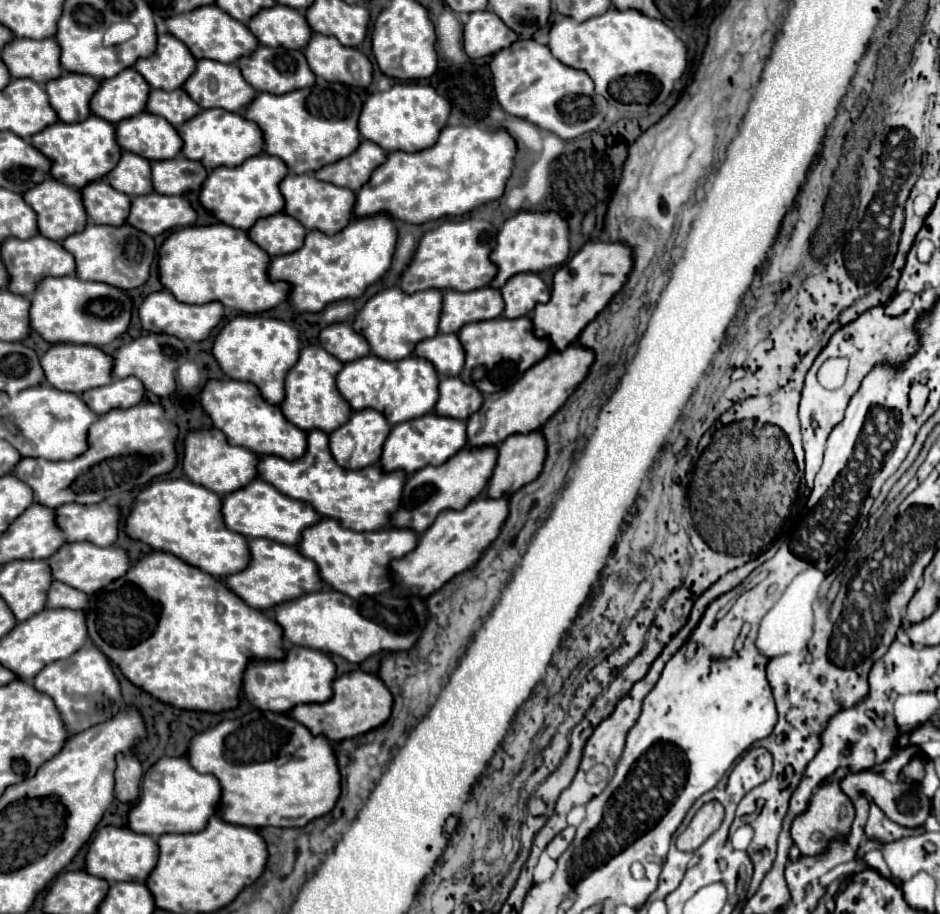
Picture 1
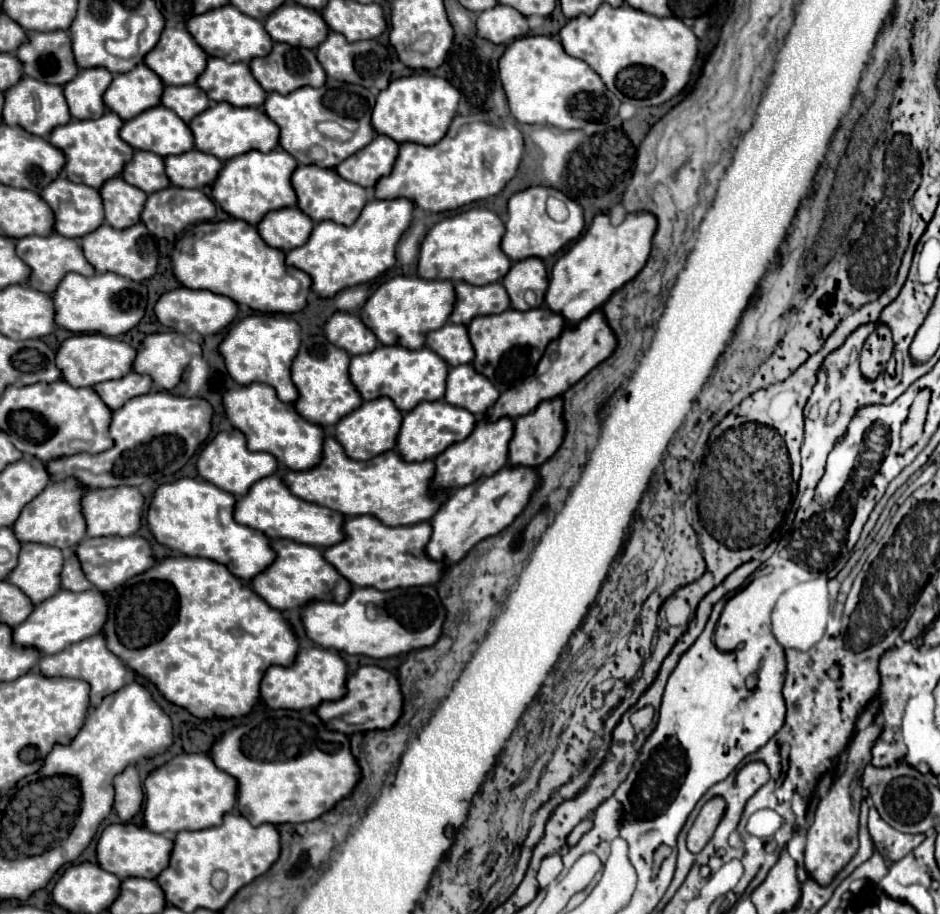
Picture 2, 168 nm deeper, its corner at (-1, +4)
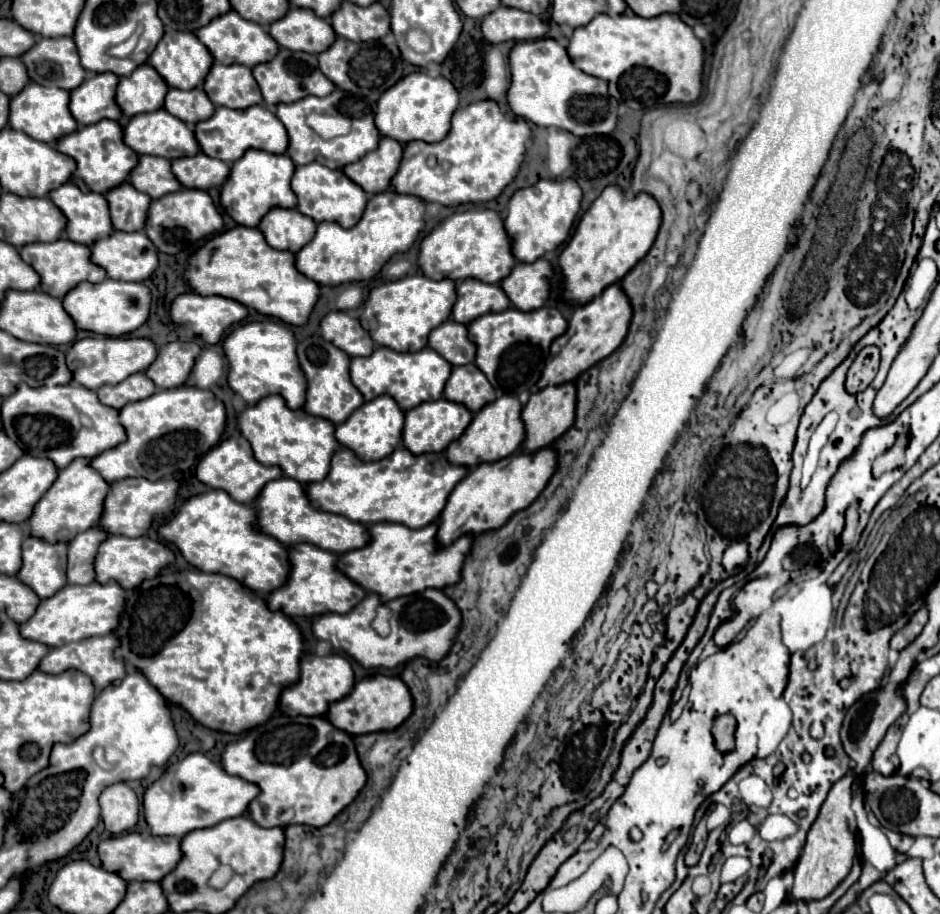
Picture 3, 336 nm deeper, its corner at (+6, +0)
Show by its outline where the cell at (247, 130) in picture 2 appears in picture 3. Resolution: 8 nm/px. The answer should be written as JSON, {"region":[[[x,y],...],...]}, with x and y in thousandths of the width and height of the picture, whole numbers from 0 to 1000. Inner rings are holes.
{"region":[[[232,116],[221,131],[215,131],[213,136],[206,138],[206,147],[213,158],[213,164],[219,171],[238,175],[243,179],[257,173],[260,166],[266,162],[281,164],[287,168],[302,168],[306,160],[306,147],[302,144],[302,136],[298,136],[298,131],[294,131],[294,127],[281,120],[279,116],[266,116],[262,120],[247,120]]]}

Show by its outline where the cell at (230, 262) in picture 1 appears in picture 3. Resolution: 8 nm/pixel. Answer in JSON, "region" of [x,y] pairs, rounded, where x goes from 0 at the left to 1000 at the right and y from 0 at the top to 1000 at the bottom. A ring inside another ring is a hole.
{"region":[[[251,247],[219,263],[213,274],[200,280],[196,304],[215,324],[238,324],[311,357],[326,354],[340,317],[334,306],[328,306],[315,295],[313,278],[285,269],[274,249],[262,247]]]}

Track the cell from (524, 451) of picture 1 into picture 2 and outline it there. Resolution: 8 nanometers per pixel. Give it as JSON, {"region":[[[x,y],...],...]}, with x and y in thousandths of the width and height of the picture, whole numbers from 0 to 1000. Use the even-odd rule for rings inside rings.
{"region":[[[599,435],[578,438],[565,453],[552,455],[548,460],[548,477],[541,486],[541,508],[544,510],[576,510],[582,501],[590,497],[601,479],[601,460],[599,460]]]}

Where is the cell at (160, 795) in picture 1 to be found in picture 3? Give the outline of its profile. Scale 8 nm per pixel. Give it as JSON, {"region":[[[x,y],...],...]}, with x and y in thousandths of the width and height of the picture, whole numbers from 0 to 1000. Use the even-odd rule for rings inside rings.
{"region":[[[209,823],[179,838],[177,845],[155,862],[151,882],[153,895],[164,915],[194,917],[202,908],[223,906],[236,897],[257,893],[264,884],[264,877],[272,873],[272,869],[274,862],[270,858],[264,858],[253,849],[240,847],[234,836]]]}

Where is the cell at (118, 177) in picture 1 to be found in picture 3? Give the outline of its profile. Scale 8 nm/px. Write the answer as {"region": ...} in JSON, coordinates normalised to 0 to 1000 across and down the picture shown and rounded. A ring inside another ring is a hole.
{"region":[[[149,171],[136,199],[164,219],[191,206],[191,199],[181,186],[181,175],[170,171]]]}

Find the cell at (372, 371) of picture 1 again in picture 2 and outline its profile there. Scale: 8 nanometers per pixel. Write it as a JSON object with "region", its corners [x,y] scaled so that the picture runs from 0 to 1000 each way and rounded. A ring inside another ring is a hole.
{"region":[[[401,379],[397,385],[376,389],[371,400],[373,416],[386,438],[412,433],[427,451],[435,451],[452,438],[469,438],[473,431],[476,407],[478,398],[454,379],[446,383],[433,383],[429,379]]]}

